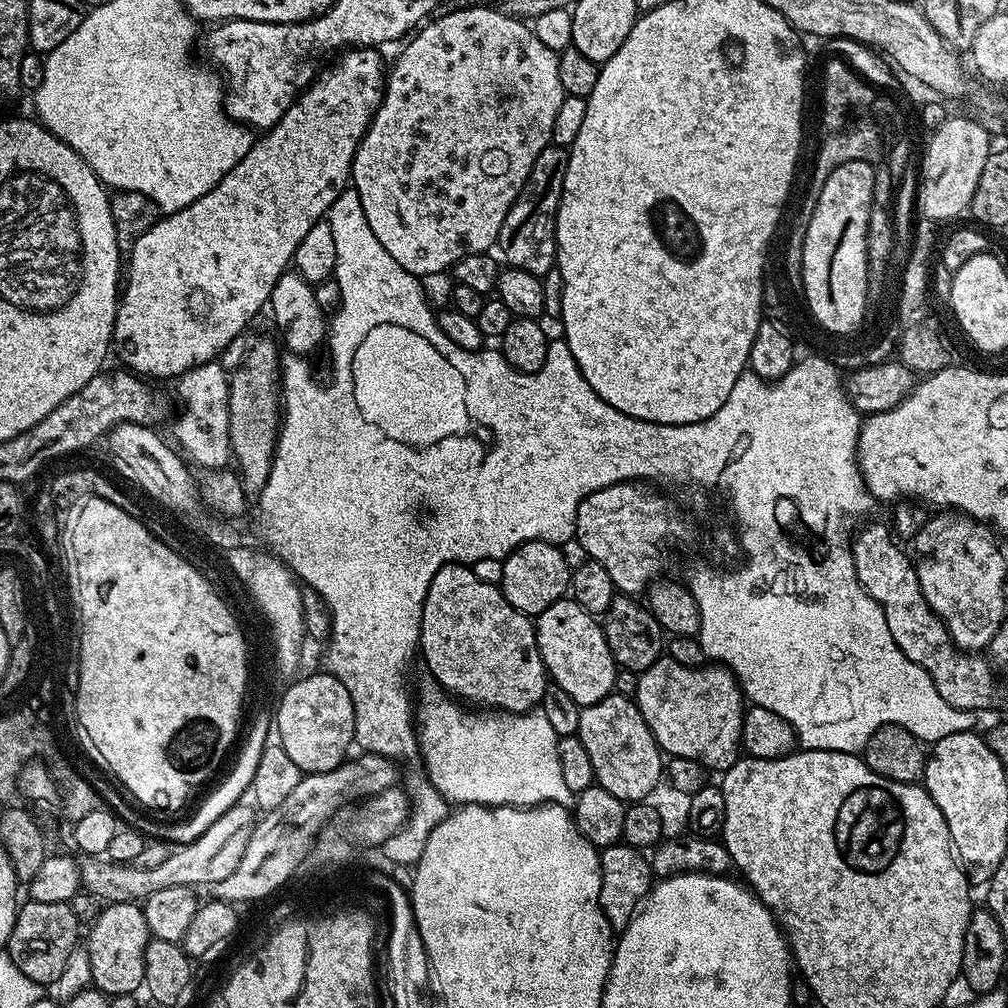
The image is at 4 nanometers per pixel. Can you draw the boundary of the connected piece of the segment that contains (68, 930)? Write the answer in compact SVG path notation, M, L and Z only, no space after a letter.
M29 899L27 903L19 905L14 922L14 934L10 934L6 950L10 958L14 958L22 974L34 978L34 982L52 986L65 969L67 958L78 946L79 940L76 939L79 936L81 939L82 922L74 914L71 903L38 902L33 899Z

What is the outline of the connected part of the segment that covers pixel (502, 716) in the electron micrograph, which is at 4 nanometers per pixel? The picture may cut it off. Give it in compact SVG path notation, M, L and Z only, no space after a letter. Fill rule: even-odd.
M427 682L420 688L420 697L417 695L414 700L414 719L416 721L416 737L420 739L420 760L428 773L428 781L442 794L442 798L452 806L463 806L466 804L482 804L494 808L534 808L541 804L560 804L561 807L571 809L575 805L577 793L571 792L562 779L562 766L558 763L559 739L550 726L550 721L542 710L531 712L501 712L499 710L472 710L476 712L463 712L461 705L449 693L445 692L439 684Z

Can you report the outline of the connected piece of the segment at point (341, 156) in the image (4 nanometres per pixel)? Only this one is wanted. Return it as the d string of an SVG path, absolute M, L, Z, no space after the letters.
M356 46L345 51L341 55L344 57L340 60L340 68L332 68L329 72L321 71L292 103L290 110L286 110L286 114L282 114L282 118L276 125L261 135L264 136L261 140L259 137L253 143L246 158L242 158L242 162L238 162L238 166L234 166L234 170L230 170L230 174L226 174L226 178L222 178L222 182L218 182L218 186L214 186L214 190L210 190L210 194L198 198L198 202L190 202L190 206L186 206L182 210L167 213L163 218L157 220L154 226L150 226L150 230L146 230L141 236L137 236L131 241L132 257L129 260L127 257L126 260L126 283L123 285L122 295L118 300L116 321L112 331L112 339L115 347L117 349L120 347L120 360L124 363L121 365L125 369L131 370L141 378L149 378L148 376L153 376L156 380L166 380L170 376L179 378L185 372L194 370L198 366L213 363L219 357L216 356L219 352L221 355L229 346L241 339L239 336L243 334L244 327L263 308L265 311L270 294L274 290L274 282L278 282L280 275L289 271L290 265L293 263L298 250L298 242L302 242L302 238L306 238L310 226L325 219L324 211L327 208L329 211L335 205L337 196L349 187L356 147L362 142L368 129L368 121L375 114L376 107L379 106L380 100L384 96L386 72L384 64L376 52L379 51L372 46Z

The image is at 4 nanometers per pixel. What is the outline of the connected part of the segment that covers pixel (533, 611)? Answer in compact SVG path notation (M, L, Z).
M531 540L519 544L503 561L502 582L498 586L500 593L506 598L506 602L510 602L510 606L514 606L525 616L535 618L554 602L565 599L570 588L570 569L557 545Z

